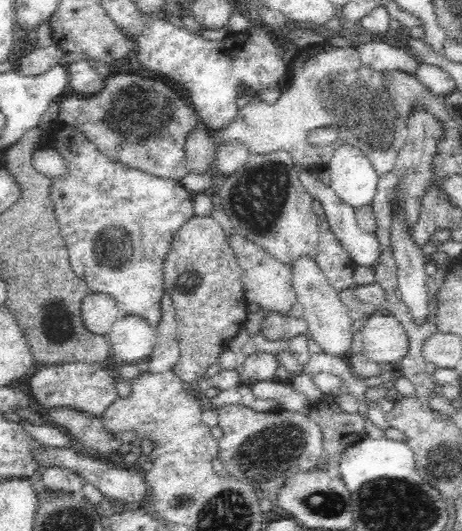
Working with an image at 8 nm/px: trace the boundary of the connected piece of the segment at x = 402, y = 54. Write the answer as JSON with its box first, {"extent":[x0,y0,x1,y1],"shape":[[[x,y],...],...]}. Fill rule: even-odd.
{"extent":[358,40,422,72],"shape":[[[380,40],[366,42],[358,48],[362,62],[368,68],[374,68],[374,72],[392,72],[392,70],[406,70],[416,72],[422,64],[408,52],[408,48],[392,46]]]}

